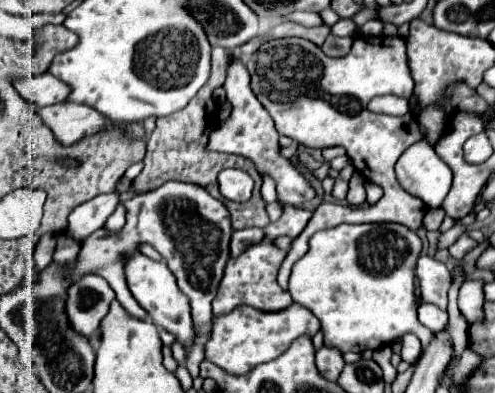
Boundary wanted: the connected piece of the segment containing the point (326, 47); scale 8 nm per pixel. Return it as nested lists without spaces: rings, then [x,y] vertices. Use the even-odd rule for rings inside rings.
[[[329,35],[323,43],[323,53],[325,55],[331,55],[331,57],[343,57],[345,51],[351,49],[351,43],[353,39],[351,37],[335,37],[335,35]]]

